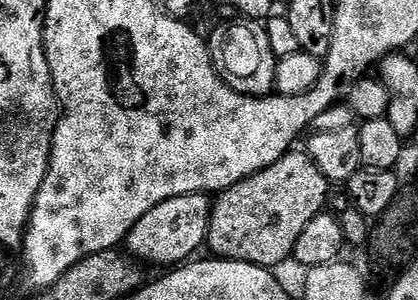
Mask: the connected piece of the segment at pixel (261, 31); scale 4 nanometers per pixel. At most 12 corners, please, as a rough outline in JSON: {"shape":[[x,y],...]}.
{"shape":[[261,21],[208,34],[216,72],[236,92],[274,90],[278,57]]}

